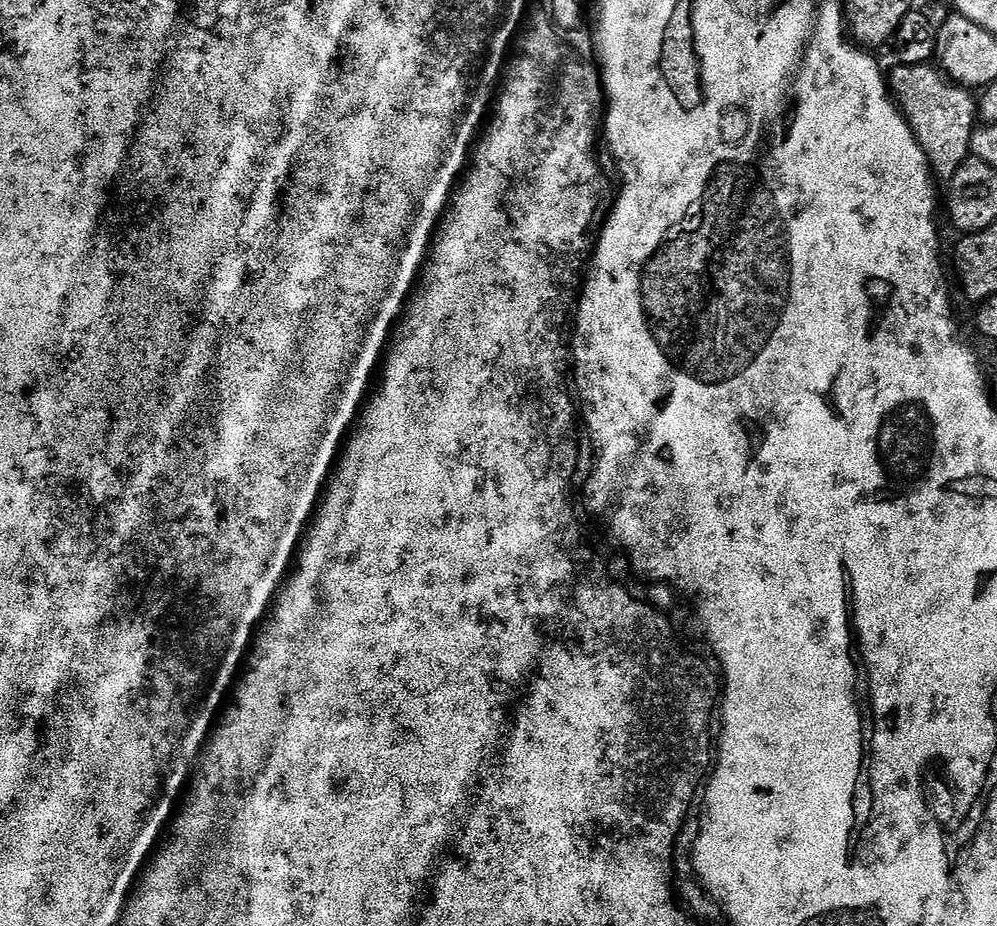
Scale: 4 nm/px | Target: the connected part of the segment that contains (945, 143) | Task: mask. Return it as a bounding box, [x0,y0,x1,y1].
[886,63,978,182]

